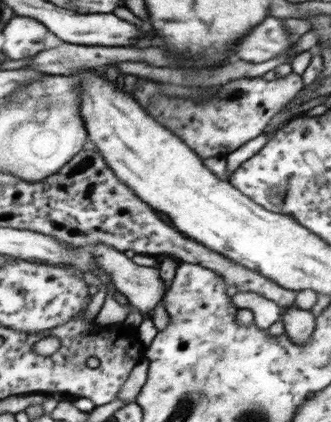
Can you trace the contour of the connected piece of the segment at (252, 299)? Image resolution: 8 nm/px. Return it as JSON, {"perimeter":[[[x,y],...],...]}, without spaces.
{"perimeter":[[[236,292],[231,296],[231,305],[238,309],[249,309],[254,316],[257,329],[267,329],[271,323],[280,319],[280,309],[276,303],[257,295],[257,293]]]}

